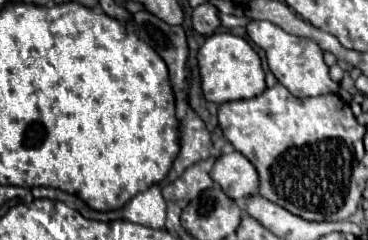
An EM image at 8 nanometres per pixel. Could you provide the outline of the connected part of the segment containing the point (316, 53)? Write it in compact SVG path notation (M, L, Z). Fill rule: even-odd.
M252 20L252 22L246 24L246 32L248 32L250 40L266 52L266 62L268 62L270 72L294 96L308 98L308 96L322 96L322 94L338 92L340 86L330 78L328 66L326 66L324 56L322 56L324 52L322 52L322 48L318 48L316 42L312 42L308 38L292 36L292 34L284 32L282 28L278 28L276 24L270 24L270 22L256 22L256 20Z

